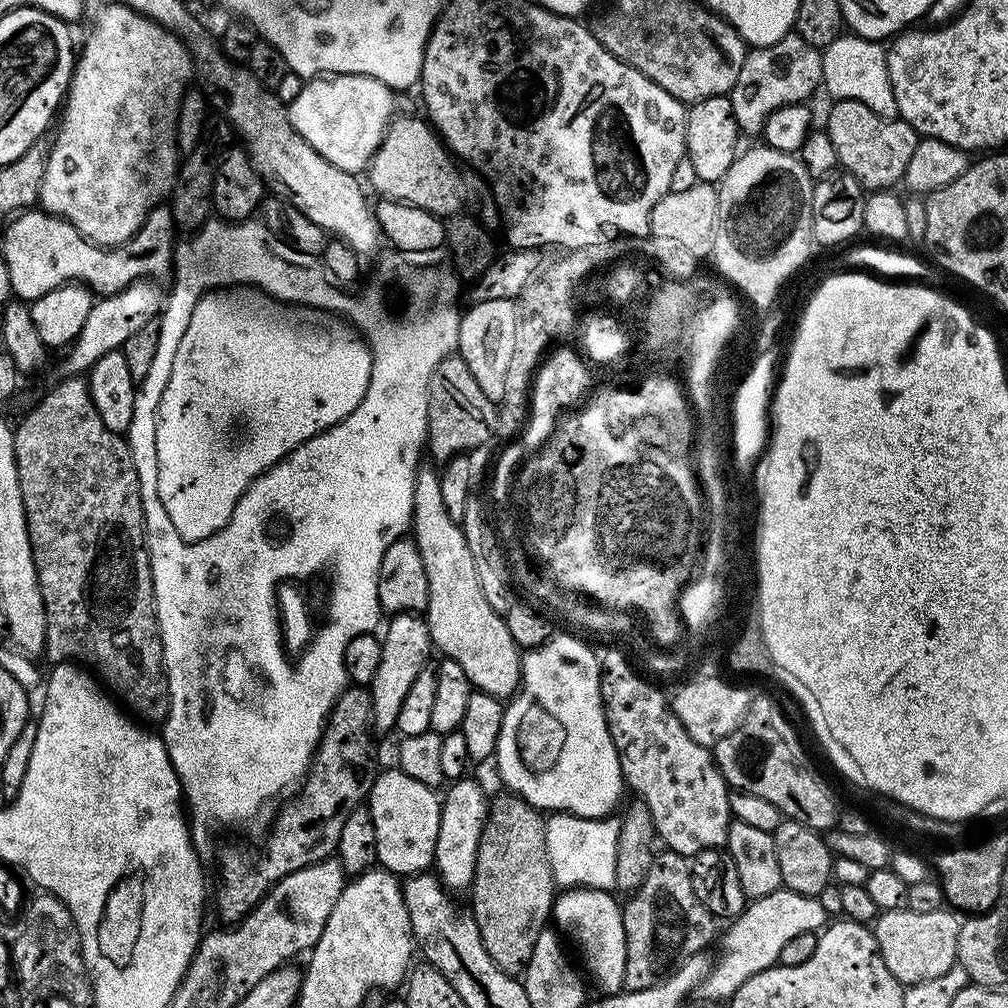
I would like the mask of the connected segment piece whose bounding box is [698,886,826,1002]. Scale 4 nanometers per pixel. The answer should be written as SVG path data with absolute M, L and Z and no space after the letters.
M781 887L766 898L751 901L744 913L727 925L724 932L724 949L715 957L712 969L700 983L698 996L704 1000L731 1001L732 996L754 974L773 967L782 954L782 946L797 934L819 933L825 927L826 917L819 899L800 896L790 889Z

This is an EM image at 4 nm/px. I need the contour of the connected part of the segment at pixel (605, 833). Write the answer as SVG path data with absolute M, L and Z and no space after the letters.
M552 814L546 820L546 850L552 876L561 889L615 889L614 858L618 850L620 822L616 818L587 820L581 816Z

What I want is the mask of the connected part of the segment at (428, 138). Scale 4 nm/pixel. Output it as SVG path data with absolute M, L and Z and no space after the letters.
M400 114L388 125L386 134L366 169L367 183L385 200L406 202L441 218L461 211L460 177L457 165L427 119Z

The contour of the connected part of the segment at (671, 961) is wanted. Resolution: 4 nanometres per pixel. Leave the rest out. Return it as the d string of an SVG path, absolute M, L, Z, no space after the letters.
M661 851L652 861L650 874L646 874L646 882L638 886L636 892L627 897L628 905L623 905L624 929L626 930L626 974L624 988L630 992L646 990L650 986L672 975L681 964L691 958L696 952L705 951L716 932L717 921L698 902L698 894L694 894L692 881L692 866L685 857L677 852Z

